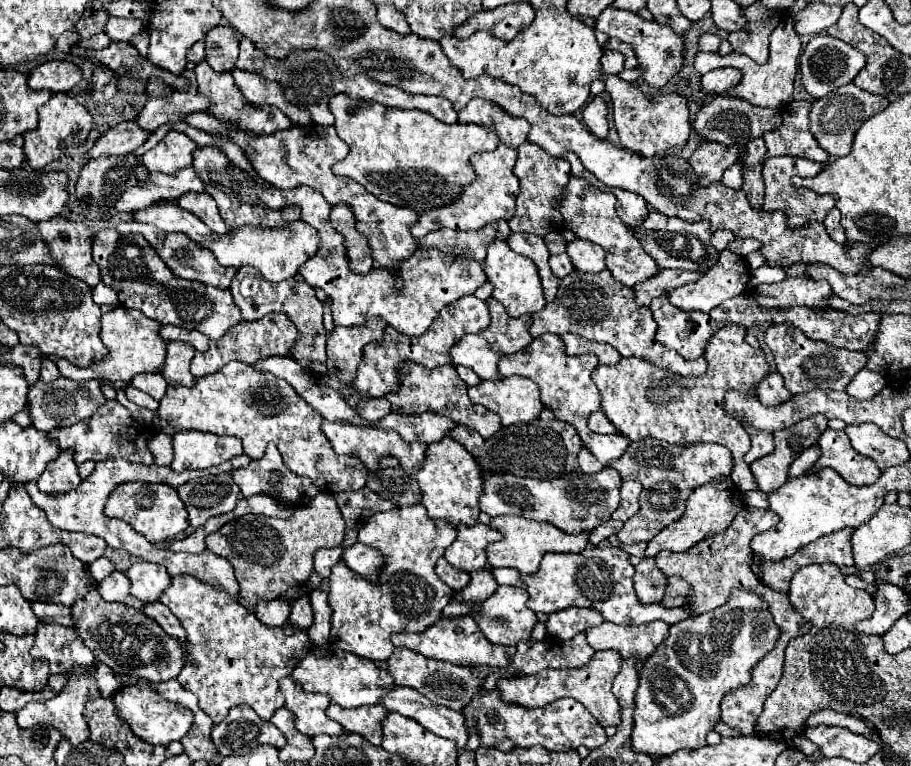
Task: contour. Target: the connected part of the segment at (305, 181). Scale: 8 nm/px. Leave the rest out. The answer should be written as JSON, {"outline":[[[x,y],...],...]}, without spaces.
{"outline":[[[191,113],[185,119],[191,127],[197,127],[207,133],[225,133],[235,139],[235,143],[247,153],[249,163],[255,167],[255,171],[269,183],[281,189],[291,189],[297,185],[307,185],[315,191],[319,191],[329,205],[347,203],[353,209],[353,215],[357,219],[357,231],[363,233],[369,241],[373,263],[377,269],[387,269],[391,273],[399,273],[399,263],[413,255],[417,251],[415,239],[411,235],[411,227],[417,223],[417,213],[405,207],[395,207],[389,203],[379,201],[371,193],[365,193],[361,185],[351,181],[349,177],[337,177],[333,175],[332,165],[339,158],[345,158],[349,153],[349,147],[345,141],[335,133],[335,127],[293,127],[281,133],[273,133],[269,137],[249,137],[249,133],[241,133],[233,125],[225,121],[217,121],[215,117],[209,117],[205,113]]]}

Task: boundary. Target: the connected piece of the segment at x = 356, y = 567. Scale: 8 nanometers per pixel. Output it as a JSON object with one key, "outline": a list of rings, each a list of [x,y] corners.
{"outline":[[[355,543],[353,547],[349,547],[341,559],[343,559],[343,563],[349,563],[349,569],[353,569],[359,575],[365,575],[369,581],[377,581],[377,573],[383,565],[381,553],[377,553],[375,549],[369,549],[361,543]]]}

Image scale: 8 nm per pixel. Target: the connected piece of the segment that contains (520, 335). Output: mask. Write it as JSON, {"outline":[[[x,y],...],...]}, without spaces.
{"outline":[[[487,299],[487,307],[491,313],[491,323],[485,329],[485,333],[475,333],[475,335],[465,335],[463,339],[459,339],[451,351],[449,357],[453,361],[453,365],[465,365],[469,369],[473,369],[481,379],[501,379],[497,377],[497,361],[499,361],[499,353],[517,353],[521,351],[525,345],[529,345],[529,341],[533,341],[533,337],[529,335],[529,327],[531,327],[531,315],[513,319],[505,313],[505,307],[497,301],[497,299]]]}

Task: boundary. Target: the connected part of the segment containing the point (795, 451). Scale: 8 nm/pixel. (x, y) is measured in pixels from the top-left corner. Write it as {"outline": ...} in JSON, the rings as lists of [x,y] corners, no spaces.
{"outline":[[[811,415],[791,427],[785,427],[785,429],[773,433],[775,451],[749,465],[751,473],[757,481],[757,487],[765,493],[771,493],[779,485],[783,485],[787,481],[791,463],[809,445],[813,445],[825,429],[827,429],[827,417]]]}

